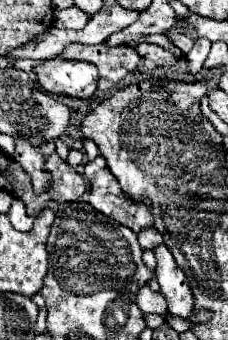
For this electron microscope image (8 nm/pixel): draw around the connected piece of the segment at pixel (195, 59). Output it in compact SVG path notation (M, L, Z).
M206 37L196 39L196 43L194 43L192 51L186 55L186 59L188 59L188 63L190 63L190 71L192 71L192 73L196 73L196 71L200 71L200 69L202 69L204 61L206 61L206 55L208 55L208 51L210 51L210 45L212 45L212 41L208 41Z

